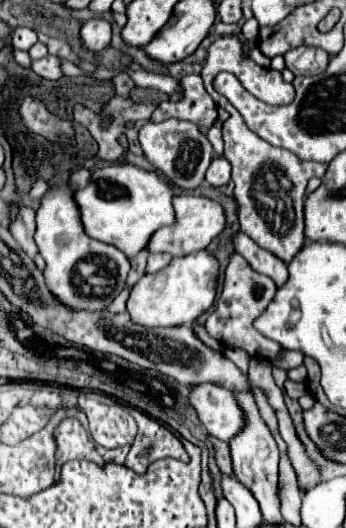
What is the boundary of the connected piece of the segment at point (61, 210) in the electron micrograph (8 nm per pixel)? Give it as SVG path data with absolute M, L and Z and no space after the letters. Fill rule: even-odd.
M58 185L54 191L50 191L38 213L36 213L36 245L38 245L38 251L40 255L44 257L46 261L46 269L44 269L44 279L46 279L46 287L50 289L50 293L54 293L54 297L58 297L58 301L62 301L62 305L66 305L68 309L90 309L90 311L100 311L100 309L106 309L108 303L104 299L94 299L94 297L86 297L86 295L80 295L76 293L76 287L72 285L70 277L72 277L72 271L74 267L84 261L86 257L90 255L100 255L100 257L106 257L108 263L114 265L116 269L116 285L118 285L118 291L126 285L126 277L130 273L130 259L120 251L116 249L114 245L108 245L108 243L102 243L102 241L96 241L92 237L88 237L82 229L82 223L80 223L80 213L78 213L78 207L74 203L74 199L70 197L72 189L68 185Z

